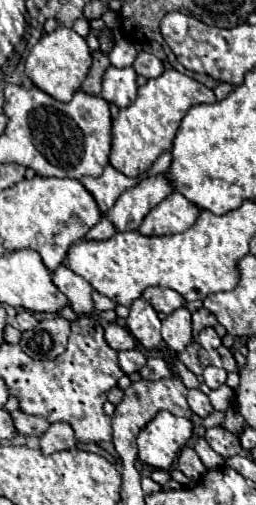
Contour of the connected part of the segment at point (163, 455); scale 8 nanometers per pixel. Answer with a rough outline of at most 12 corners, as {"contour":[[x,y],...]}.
{"contour":[[161,410],[137,436],[139,460],[169,470],[189,418]]}

